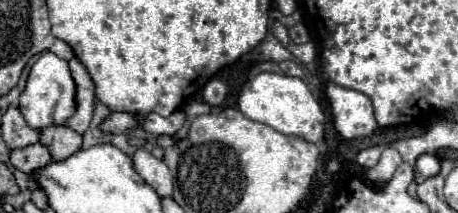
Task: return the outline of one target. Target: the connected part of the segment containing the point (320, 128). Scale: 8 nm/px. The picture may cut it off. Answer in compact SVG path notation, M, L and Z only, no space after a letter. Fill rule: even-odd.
M261 72L255 78L247 80L239 94L239 110L255 122L267 124L281 134L297 136L307 142L319 142L325 136L325 114L320 101L313 98L307 84L301 78L285 74Z

